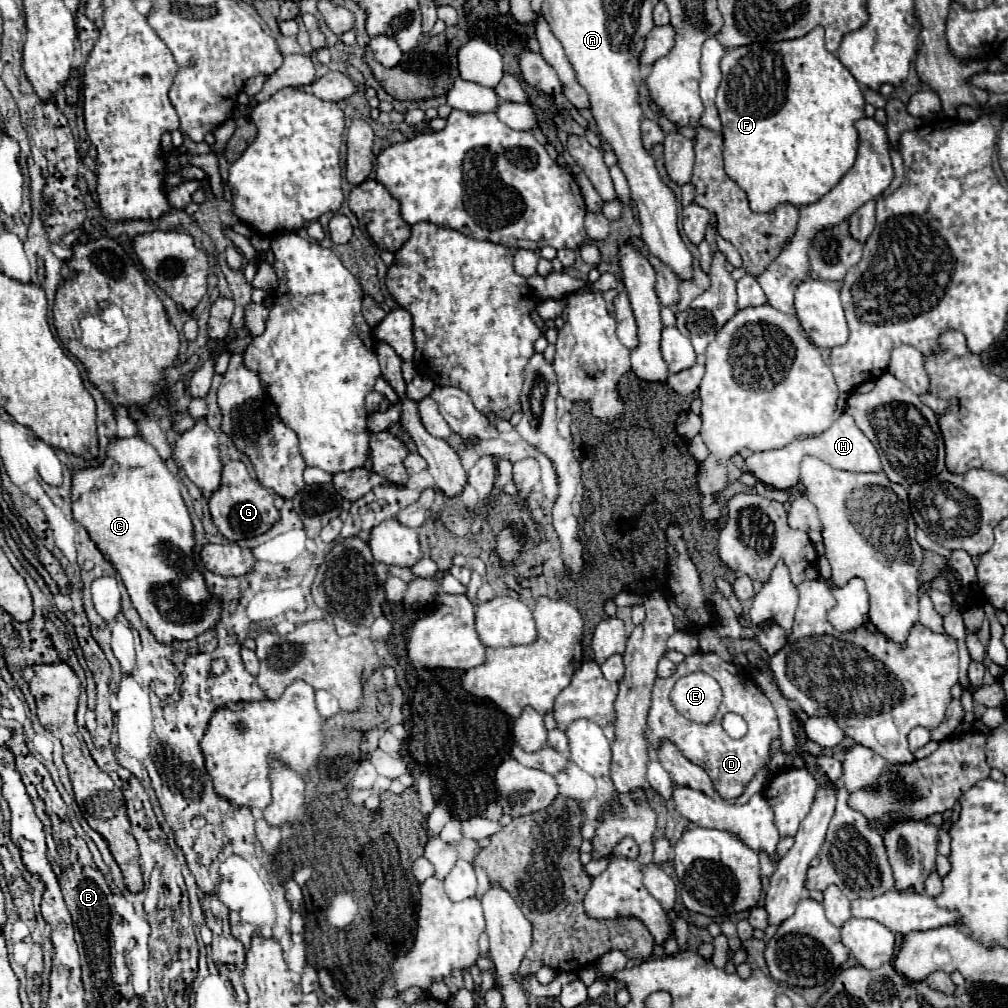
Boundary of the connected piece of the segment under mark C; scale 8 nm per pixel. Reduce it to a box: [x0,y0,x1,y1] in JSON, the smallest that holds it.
[73,438,223,644]

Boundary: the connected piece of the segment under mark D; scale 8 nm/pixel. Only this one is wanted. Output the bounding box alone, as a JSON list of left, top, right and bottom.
[645,652,779,800]

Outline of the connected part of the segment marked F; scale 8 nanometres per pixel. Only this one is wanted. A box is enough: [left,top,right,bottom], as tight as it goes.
[715,26,863,212]

